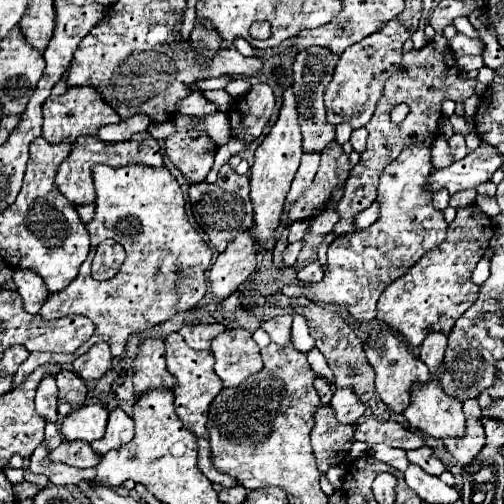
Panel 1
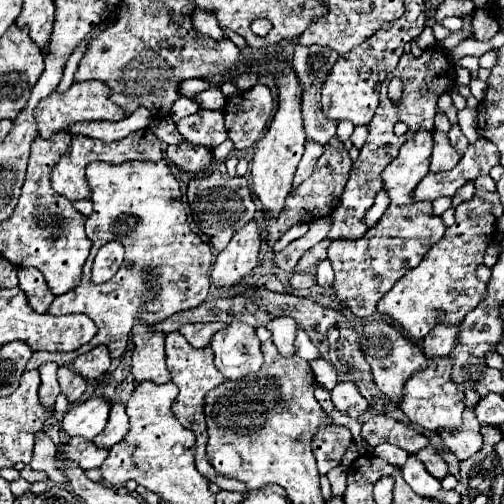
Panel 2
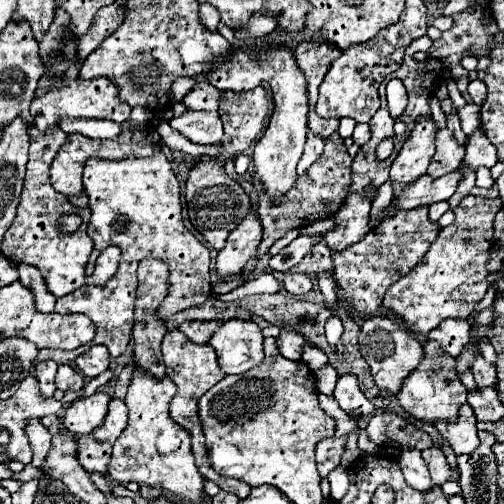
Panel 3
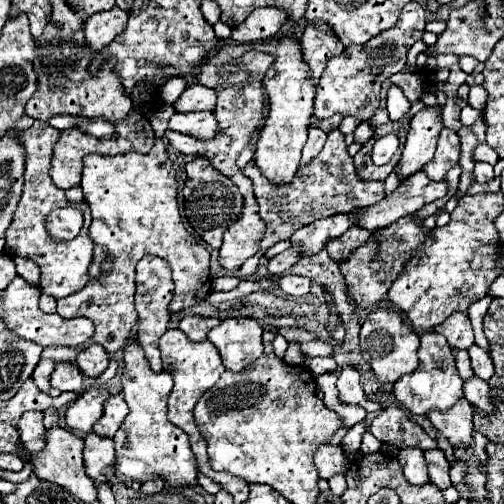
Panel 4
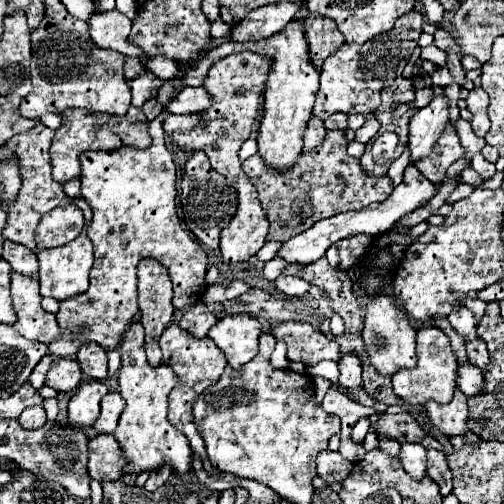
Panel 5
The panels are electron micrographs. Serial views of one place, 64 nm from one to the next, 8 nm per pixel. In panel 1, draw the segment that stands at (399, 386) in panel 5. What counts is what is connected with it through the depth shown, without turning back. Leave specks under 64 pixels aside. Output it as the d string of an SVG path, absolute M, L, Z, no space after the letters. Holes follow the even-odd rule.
M438 380L412 386L412 402L404 410L404 418L412 428L422 430L436 440L460 438L466 432L462 404L456 398L446 396Z

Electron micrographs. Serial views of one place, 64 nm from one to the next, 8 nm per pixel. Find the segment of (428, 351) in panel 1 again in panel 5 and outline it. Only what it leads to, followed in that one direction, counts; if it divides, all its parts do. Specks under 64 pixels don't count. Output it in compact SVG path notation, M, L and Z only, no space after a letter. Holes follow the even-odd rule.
M466 306L452 310L450 316L448 316L448 322L466 342L476 338L476 320L474 320L472 312Z

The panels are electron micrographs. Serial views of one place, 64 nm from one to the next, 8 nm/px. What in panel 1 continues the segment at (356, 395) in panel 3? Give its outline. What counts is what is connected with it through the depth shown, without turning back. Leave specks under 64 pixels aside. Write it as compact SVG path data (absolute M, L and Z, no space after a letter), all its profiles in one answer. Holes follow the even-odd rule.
M350 388L334 390L330 406L334 408L340 424L356 424L366 410L366 406L356 398L356 394Z

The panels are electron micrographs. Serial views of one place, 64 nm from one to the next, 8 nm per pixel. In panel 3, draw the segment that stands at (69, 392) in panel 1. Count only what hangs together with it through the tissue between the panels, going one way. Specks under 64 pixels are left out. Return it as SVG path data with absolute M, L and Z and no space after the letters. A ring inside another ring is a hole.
M62 364L58 366L58 374L56 374L56 386L64 392L68 390L74 390L74 392L80 392L84 388L86 380L84 376L70 364Z

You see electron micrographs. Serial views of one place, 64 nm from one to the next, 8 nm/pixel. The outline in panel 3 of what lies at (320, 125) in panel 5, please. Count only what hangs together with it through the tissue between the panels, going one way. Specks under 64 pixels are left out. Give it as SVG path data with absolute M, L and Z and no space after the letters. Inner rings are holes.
M308 132L308 140L306 140L306 146L304 146L304 154L298 162L298 176L304 176L304 172L308 170L310 164L316 162L316 158L320 156L320 152L324 150L324 140L320 140L320 136Z

